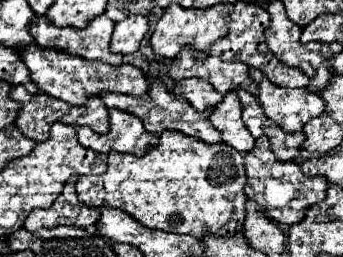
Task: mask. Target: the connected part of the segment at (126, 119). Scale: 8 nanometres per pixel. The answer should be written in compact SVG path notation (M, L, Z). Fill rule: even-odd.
M113 108L109 110L109 120L111 120L111 130L109 134L103 134L103 136L93 132L91 128L77 126L79 142L85 148L91 148L101 154L127 152L135 156L143 156L145 152L149 152L151 146L159 144L159 136L145 132L143 122L129 112Z

